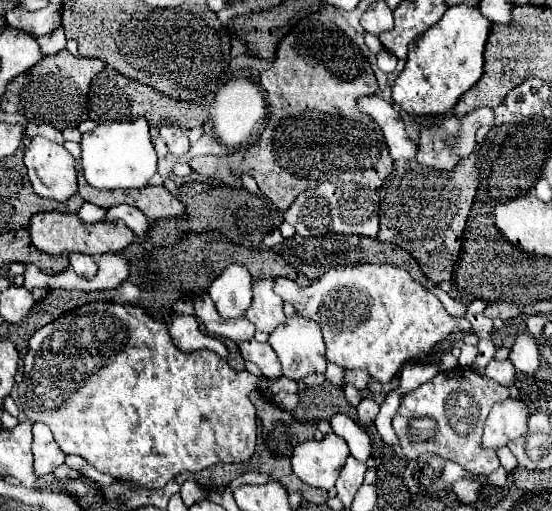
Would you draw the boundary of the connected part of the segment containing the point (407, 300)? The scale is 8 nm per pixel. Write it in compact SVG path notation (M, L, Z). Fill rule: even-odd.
M385 264L341 266L325 272L305 288L297 286L293 280L277 278L275 294L279 294L285 302L293 304L299 316L315 320L321 326L323 340L327 346L325 356L329 362L335 362L345 370L365 370L377 382L389 382L401 372L405 364L427 356L429 350L441 340L445 340L449 334L471 330L471 322L467 318L455 318L447 314L443 304L419 282L415 282L407 270L399 266L385 266Z

